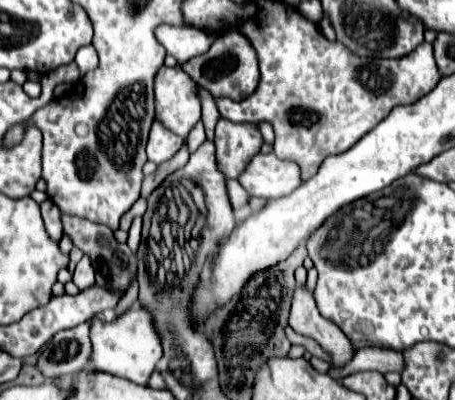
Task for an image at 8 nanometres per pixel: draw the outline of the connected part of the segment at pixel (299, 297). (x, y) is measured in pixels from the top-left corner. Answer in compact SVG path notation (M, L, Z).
M298 285L292 301L292 311L290 311L290 327L302 335L318 341L326 353L330 353L332 367L340 369L344 367L352 357L354 357L354 345L346 335L328 319L320 315L316 309L312 293L308 293L302 285Z

